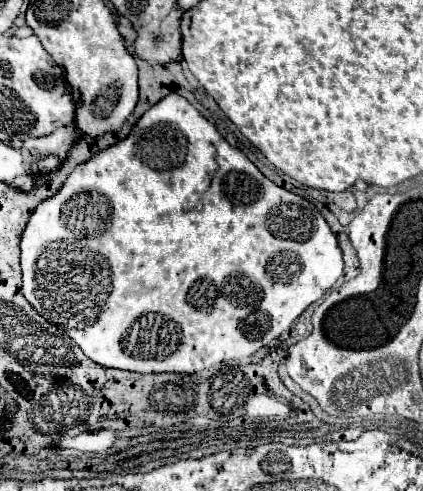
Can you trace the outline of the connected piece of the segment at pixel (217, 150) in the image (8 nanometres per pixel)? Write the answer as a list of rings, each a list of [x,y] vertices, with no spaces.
[[[169,93],[149,111],[141,115],[131,133],[115,145],[95,153],[89,161],[77,165],[59,187],[59,191],[41,201],[29,217],[21,235],[21,271],[23,295],[45,315],[51,325],[63,327],[65,333],[81,347],[81,351],[103,367],[127,369],[137,373],[197,373],[215,363],[243,359],[259,351],[271,339],[287,331],[293,321],[317,299],[323,299],[333,283],[343,275],[343,257],[337,237],[329,229],[323,215],[307,199],[269,181],[241,149],[225,143],[213,123],[209,123],[185,97]]]

